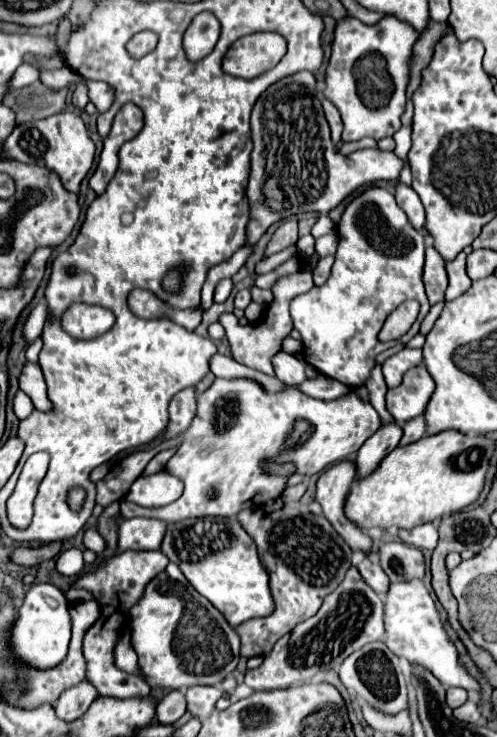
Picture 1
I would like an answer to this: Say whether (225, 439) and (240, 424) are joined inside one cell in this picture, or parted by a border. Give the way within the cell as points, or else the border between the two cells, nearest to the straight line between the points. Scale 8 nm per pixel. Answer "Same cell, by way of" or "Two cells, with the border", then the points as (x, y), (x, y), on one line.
Same cell, by way of (234, 435)

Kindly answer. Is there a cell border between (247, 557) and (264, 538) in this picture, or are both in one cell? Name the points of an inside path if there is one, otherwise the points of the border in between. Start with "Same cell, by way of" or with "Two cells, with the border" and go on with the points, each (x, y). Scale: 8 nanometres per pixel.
Two cells, with the border (274, 605), (269, 588), (269, 577), (260, 561), (256, 544), (253, 544), (248, 533), (244, 531), (240, 522), (236, 519), (236, 516)

